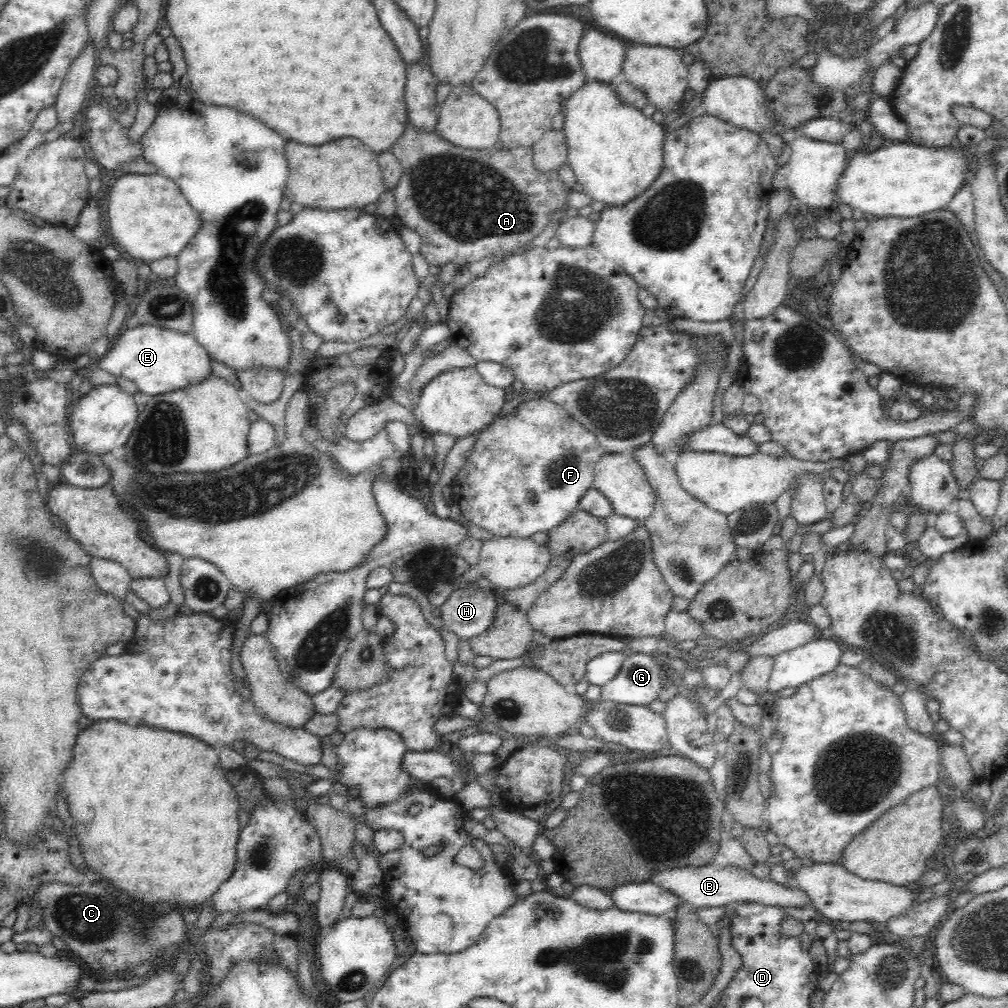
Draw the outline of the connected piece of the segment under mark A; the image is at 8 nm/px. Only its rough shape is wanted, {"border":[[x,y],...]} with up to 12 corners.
{"border":[[407,121],[396,218],[431,266],[498,262],[566,205],[531,148]]}

